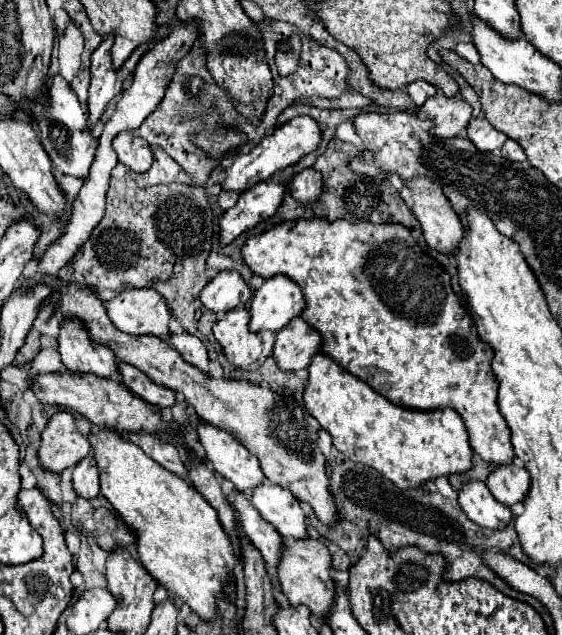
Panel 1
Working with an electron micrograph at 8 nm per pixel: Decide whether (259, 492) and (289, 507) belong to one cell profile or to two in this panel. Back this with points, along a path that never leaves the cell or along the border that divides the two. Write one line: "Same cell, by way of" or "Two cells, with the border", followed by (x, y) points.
Same cell, by way of (272, 503)

